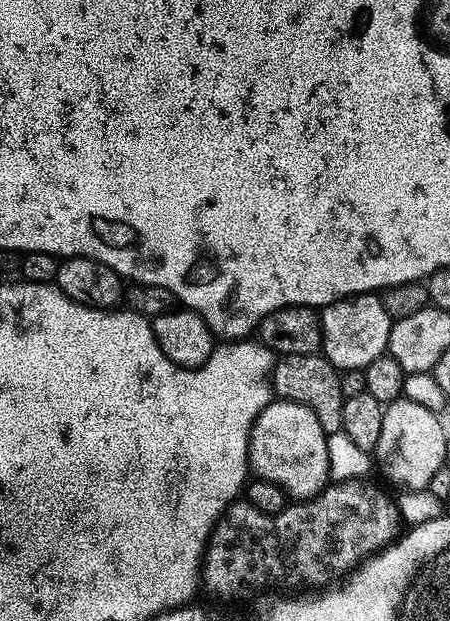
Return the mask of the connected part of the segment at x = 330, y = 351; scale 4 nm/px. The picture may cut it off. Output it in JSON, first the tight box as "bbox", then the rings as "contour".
{"bbox":[321,292,392,371],"contour":[[[377,292],[356,293],[353,297],[341,297],[321,310],[322,348],[321,356],[327,357],[339,371],[365,369],[372,359],[387,352],[392,319],[384,311],[384,303]]]}

